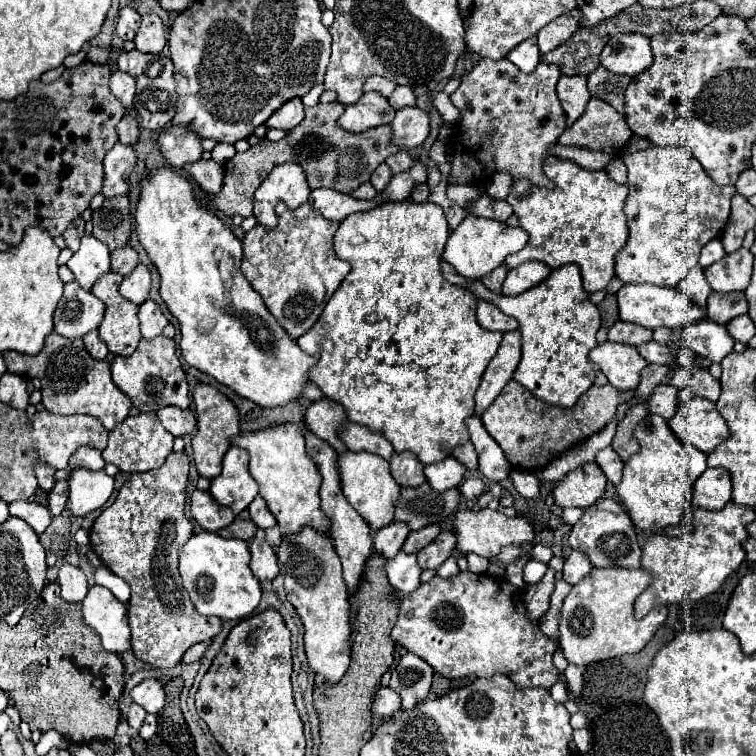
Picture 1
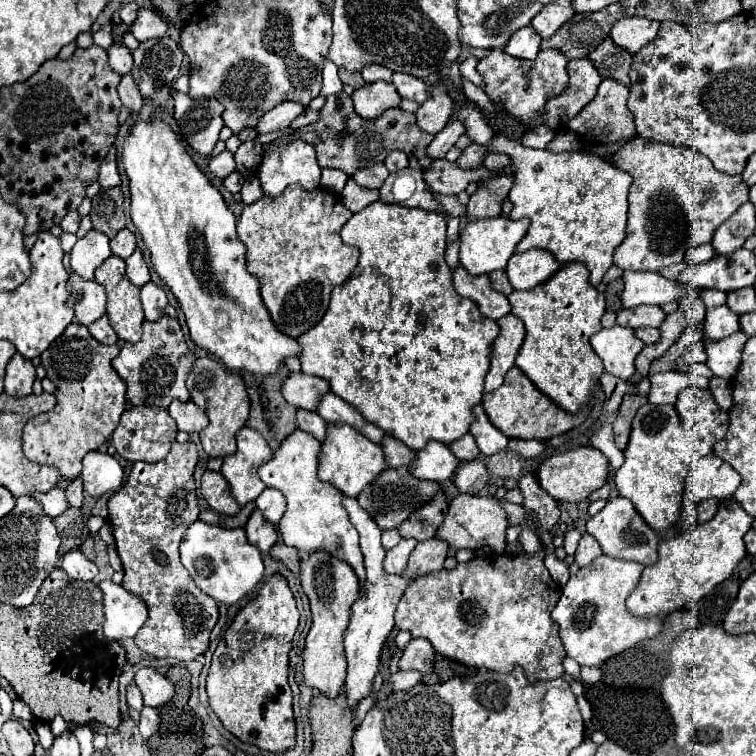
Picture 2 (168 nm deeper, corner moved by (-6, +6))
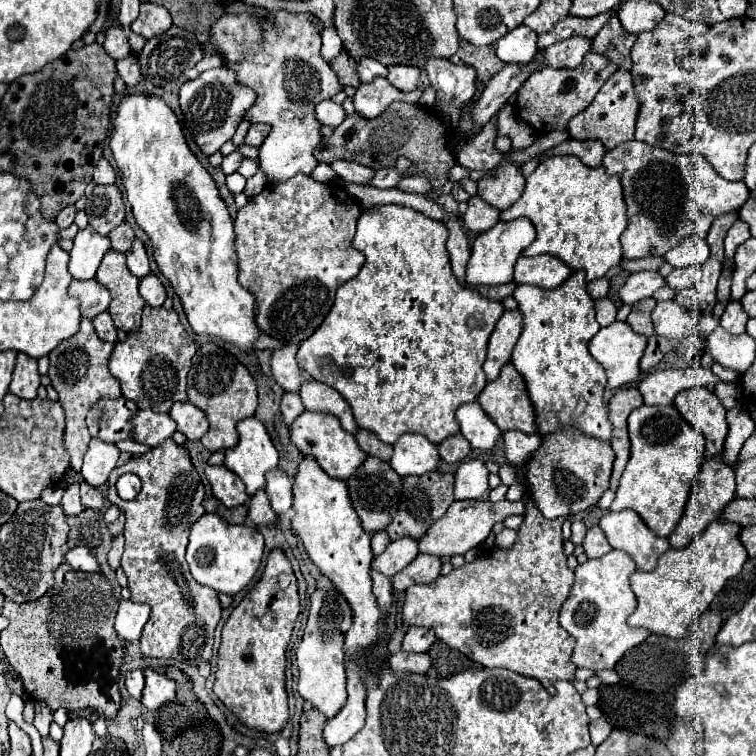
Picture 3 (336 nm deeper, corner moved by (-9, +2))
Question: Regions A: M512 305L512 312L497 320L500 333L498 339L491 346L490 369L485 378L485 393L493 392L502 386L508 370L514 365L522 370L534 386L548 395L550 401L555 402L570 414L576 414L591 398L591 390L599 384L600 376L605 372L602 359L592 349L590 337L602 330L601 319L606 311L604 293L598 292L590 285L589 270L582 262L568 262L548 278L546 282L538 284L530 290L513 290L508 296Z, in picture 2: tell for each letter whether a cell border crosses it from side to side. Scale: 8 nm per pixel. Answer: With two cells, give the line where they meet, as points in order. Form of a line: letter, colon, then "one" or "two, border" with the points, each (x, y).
A: two, border (511, 314), (513, 313), (523, 323), (525, 332), (521, 348), (515, 357), (515, 364)

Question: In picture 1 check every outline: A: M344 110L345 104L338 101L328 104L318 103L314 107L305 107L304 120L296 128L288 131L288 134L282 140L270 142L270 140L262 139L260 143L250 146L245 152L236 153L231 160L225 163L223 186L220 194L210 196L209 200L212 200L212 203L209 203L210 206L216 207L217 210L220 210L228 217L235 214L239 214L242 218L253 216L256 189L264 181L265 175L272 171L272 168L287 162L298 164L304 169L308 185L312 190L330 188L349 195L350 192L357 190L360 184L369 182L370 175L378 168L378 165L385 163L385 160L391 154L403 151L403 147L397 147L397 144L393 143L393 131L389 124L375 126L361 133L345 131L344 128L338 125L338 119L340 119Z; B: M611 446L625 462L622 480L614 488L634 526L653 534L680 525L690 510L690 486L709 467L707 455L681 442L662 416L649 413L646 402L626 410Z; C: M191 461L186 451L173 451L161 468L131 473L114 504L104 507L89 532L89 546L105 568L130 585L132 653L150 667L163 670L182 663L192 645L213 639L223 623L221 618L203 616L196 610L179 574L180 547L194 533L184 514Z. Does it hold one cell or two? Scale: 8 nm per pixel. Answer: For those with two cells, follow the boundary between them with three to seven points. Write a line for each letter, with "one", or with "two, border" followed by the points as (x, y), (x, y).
A: one
B: two, border (649, 413), (633, 428), (632, 434), (638, 444), (638, 449), (625, 463)
C: one

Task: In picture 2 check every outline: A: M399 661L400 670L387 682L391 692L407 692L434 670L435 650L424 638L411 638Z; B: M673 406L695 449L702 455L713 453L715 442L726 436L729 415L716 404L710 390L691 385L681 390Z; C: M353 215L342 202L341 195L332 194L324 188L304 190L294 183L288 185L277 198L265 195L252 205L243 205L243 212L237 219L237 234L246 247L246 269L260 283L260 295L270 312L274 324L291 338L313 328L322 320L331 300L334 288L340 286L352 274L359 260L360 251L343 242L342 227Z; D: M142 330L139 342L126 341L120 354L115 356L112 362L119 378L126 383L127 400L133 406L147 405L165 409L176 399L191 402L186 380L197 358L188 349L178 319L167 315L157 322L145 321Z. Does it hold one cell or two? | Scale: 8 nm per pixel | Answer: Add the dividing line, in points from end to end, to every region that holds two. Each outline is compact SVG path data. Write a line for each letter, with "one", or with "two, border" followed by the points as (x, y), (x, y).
A: two, border (400, 669), (413, 669), (419, 674), (421, 679)
B: one
C: one
D: one

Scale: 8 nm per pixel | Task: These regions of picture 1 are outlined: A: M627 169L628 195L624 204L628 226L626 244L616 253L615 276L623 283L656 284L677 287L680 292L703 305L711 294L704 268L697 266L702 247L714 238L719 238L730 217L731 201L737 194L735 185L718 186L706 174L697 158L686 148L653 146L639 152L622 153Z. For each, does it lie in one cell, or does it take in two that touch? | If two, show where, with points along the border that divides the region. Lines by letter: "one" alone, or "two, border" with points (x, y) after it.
A: two, border (696, 265), (679, 280), (677, 286)

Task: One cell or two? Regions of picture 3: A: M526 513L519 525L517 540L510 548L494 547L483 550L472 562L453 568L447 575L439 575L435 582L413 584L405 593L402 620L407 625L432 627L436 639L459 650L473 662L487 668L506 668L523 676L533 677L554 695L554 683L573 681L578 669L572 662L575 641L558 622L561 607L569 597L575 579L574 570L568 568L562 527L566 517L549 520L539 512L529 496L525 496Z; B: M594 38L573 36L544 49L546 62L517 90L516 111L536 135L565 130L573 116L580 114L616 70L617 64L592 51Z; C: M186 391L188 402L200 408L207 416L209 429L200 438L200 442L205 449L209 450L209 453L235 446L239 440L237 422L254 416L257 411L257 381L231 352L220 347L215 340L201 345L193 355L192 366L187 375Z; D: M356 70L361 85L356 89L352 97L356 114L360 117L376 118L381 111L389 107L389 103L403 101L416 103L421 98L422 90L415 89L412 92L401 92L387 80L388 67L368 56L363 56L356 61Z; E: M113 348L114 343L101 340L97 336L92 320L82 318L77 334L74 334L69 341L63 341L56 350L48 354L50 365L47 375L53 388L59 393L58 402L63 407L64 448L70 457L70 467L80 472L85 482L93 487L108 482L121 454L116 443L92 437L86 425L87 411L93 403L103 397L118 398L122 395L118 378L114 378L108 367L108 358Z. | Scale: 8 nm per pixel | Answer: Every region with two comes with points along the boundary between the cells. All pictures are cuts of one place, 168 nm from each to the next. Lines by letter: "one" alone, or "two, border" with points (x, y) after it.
A: one
B: two, border (591, 51), (576, 66), (561, 66), (559, 68), (551, 66), (541, 67)
C: one
D: two, border (385, 77), (377, 75), (369, 81), (361, 83)
E: two, border (91, 436), (84, 451), (80, 471)

